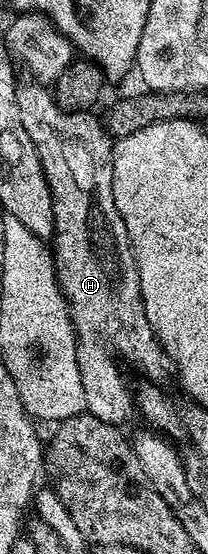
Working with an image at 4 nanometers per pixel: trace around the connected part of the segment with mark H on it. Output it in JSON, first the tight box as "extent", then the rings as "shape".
{"extent":[17,81,167,425],"shape":[[[36,81],[22,82],[17,88],[17,100],[19,101],[19,117],[23,121],[23,129],[27,129],[27,137],[31,137],[31,141],[35,145],[35,149],[41,158],[43,165],[43,173],[47,177],[47,185],[51,189],[51,197],[53,198],[53,238],[51,240],[52,257],[55,260],[56,275],[58,285],[61,287],[62,294],[65,295],[66,301],[69,302],[69,312],[71,313],[71,321],[73,328],[77,334],[77,360],[79,361],[79,373],[83,377],[83,393],[85,394],[85,406],[88,414],[99,417],[99,421],[107,421],[118,425],[125,425],[132,415],[135,415],[135,395],[132,390],[125,388],[125,383],[121,380],[121,375],[117,372],[117,363],[113,360],[113,354],[118,351],[123,358],[129,363],[134,363],[141,371],[146,371],[146,376],[157,377],[161,371],[161,366],[166,366],[167,356],[165,350],[161,347],[161,343],[157,340],[157,335],[151,329],[151,325],[147,321],[147,313],[145,306],[141,300],[141,282],[139,281],[139,269],[137,262],[133,256],[133,246],[127,237],[127,225],[123,225],[123,217],[119,217],[119,209],[115,205],[115,193],[113,192],[113,145],[114,140],[105,128],[104,122],[100,118],[96,119],[96,114],[87,111],[64,111],[57,104],[53,97],[53,92],[44,83]]]}

